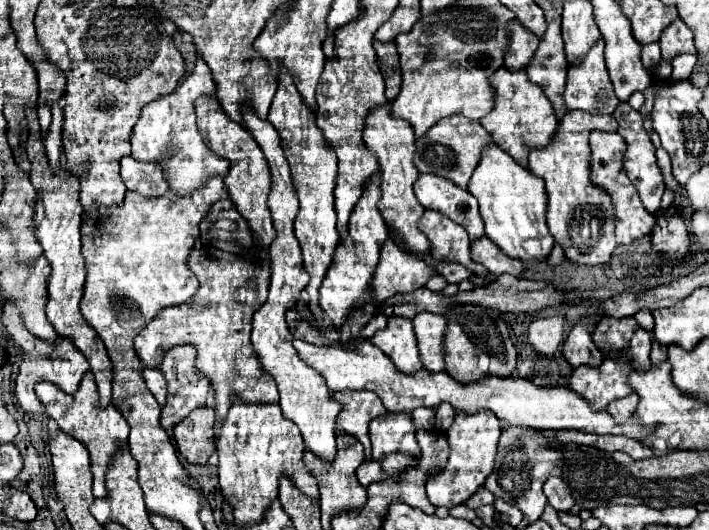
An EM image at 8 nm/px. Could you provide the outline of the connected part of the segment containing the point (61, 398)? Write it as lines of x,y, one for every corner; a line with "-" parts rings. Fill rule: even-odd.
91,370
83,376
77,394
67,394
59,390
59,386
51,386
51,382
37,382
35,384
35,394
43,402
47,414
59,424
59,428
73,438
77,438
91,456
91,474
93,474
93,496
95,498
105,498
107,488
105,488
105,472
109,458
117,452
119,446
127,444
129,436
129,426
125,418
119,414
119,410
109,404
107,408
99,406
99,392
95,386
95,376
91,376

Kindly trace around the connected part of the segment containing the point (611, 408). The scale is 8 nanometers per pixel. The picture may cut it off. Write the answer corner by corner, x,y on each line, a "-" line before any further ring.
629,394
629,396
625,396
625,398
619,398
619,400
611,402
611,404
607,406
607,412
611,412
611,416
615,418
615,422
623,424
623,422
625,422
627,418
631,418
631,414
635,412
637,402
639,402
637,394

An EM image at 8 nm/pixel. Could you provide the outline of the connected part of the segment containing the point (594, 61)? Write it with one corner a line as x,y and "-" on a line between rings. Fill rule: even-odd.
603,40
597,42
581,66
567,74
565,104
569,110
585,110
589,114
613,114
619,100
613,94
613,84
603,60

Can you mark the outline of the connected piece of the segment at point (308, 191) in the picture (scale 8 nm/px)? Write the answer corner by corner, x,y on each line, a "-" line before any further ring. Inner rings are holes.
279,74
279,86
273,96
267,120
279,130
281,134
281,146
287,156
293,184
299,196
299,214
295,220
295,236
301,244
303,252
303,266
307,274
311,276
309,286
305,288
311,296
309,308
319,324
327,324
327,318
323,310
319,308
319,286
333,262
333,252
339,242
339,234
335,228
335,208
333,208
333,186
337,178
337,158
327,140
323,138
323,132
315,124
315,112
306,106
303,98
299,98
299,92
295,90
295,84
291,82
291,74

